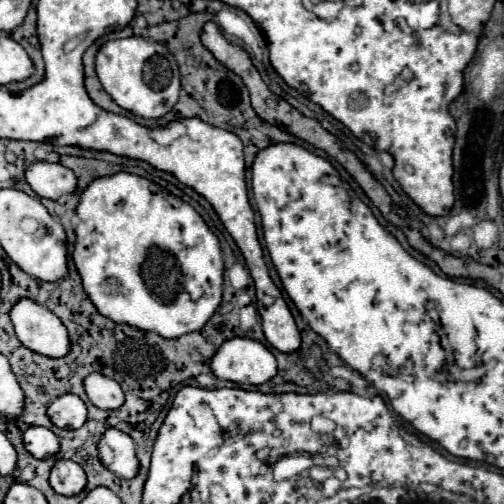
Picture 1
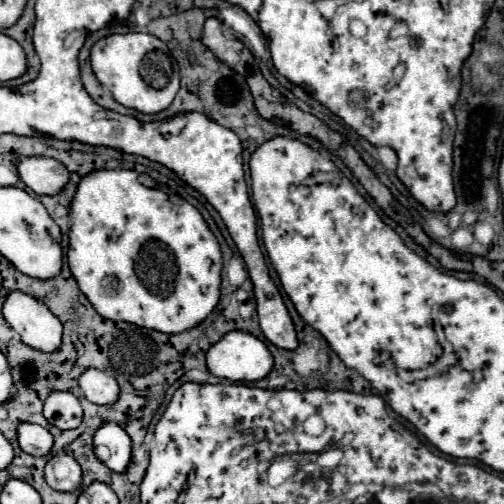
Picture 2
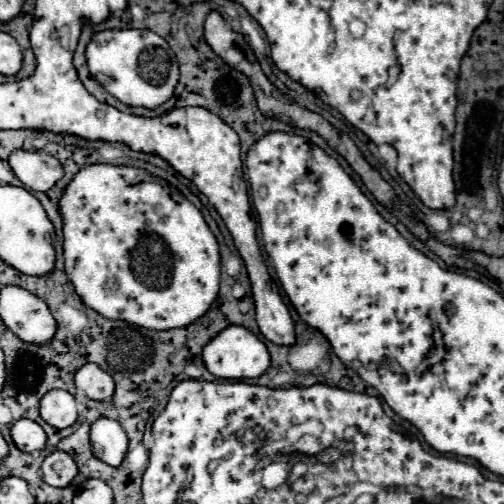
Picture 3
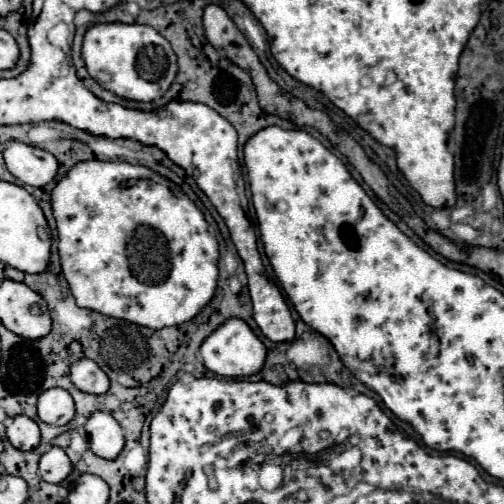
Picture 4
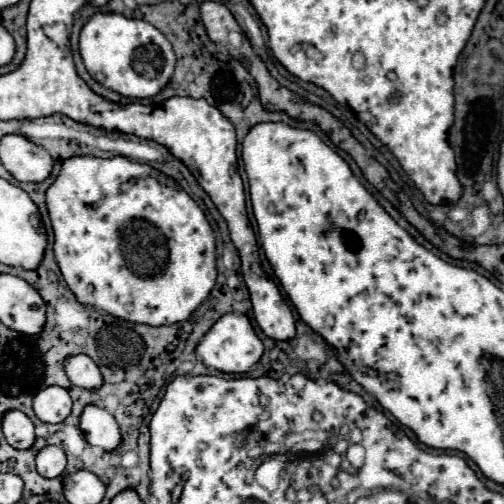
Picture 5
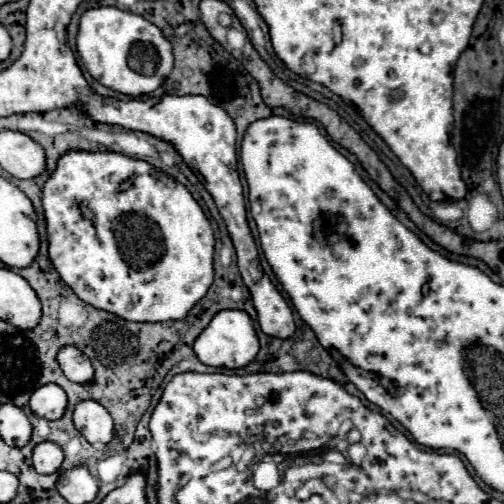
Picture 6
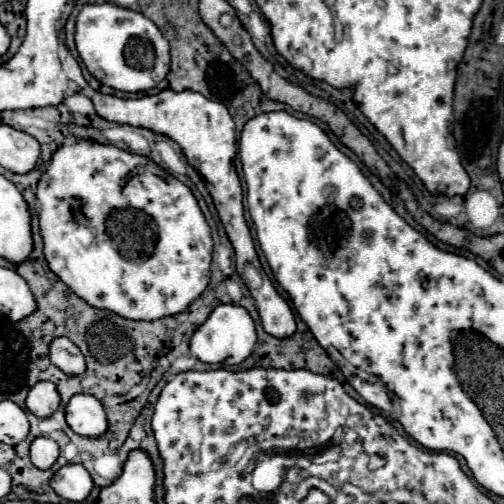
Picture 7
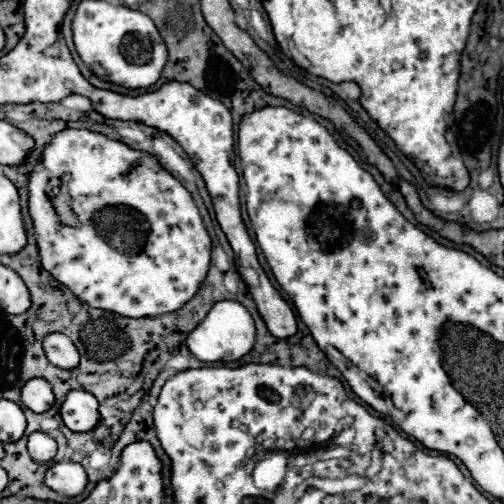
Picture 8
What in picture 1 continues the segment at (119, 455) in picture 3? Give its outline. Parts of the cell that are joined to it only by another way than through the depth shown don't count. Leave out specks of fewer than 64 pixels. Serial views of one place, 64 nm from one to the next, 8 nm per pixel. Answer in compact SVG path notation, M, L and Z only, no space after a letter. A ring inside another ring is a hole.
M110 428L108 432L104 432L98 450L102 460L106 462L106 468L118 478L130 480L138 474L140 462L136 458L136 444L128 434Z

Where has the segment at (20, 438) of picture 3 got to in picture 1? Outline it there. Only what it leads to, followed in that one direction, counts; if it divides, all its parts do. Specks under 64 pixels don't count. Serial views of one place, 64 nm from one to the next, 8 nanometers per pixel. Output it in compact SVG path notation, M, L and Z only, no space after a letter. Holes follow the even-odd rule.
M32 426L24 432L24 446L38 460L46 460L46 458L52 458L60 450L60 440L52 430Z

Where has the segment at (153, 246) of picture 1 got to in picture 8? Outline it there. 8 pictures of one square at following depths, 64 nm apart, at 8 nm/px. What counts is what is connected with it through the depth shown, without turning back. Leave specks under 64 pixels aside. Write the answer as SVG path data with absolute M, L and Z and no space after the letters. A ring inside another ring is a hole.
M64 130L60 132L44 150L44 170L40 172L34 172L30 176L30 182L28 182L28 192L30 192L30 216L34 220L34 228L36 228L36 236L38 236L38 250L40 250L40 260L42 260L42 266L58 280L62 282L64 286L68 286L68 290L78 296L82 302L90 304L92 308L102 308L102 310L108 310L108 312L116 312L120 316L126 316L126 318L146 318L146 316L160 316L160 314L166 314L166 312L176 312L180 310L200 288L200 284L204 282L206 278L206 272L208 272L208 266L210 266L210 248L212 248L212 240L208 236L208 230L204 228L204 222L202 222L202 216L194 204L194 198L192 194L170 174L166 172L160 162L146 154L146 152L138 152L138 150L132 150L128 146L124 146L122 142L116 142L116 140L110 140L102 134L96 134L96 132L90 132L90 130ZM68 176L68 194L72 198L72 210L78 218L78 226L68 226L62 222L60 214L56 212L56 204L54 204L54 196L62 192L64 188L64 182L62 178Z

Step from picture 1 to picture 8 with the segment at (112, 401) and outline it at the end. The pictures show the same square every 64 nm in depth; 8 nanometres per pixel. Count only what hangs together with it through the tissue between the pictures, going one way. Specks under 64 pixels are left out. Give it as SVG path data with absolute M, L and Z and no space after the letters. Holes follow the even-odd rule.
M52 334L44 338L44 350L48 360L64 370L72 370L80 364L80 354L76 350L76 346L72 344L72 340L64 334Z

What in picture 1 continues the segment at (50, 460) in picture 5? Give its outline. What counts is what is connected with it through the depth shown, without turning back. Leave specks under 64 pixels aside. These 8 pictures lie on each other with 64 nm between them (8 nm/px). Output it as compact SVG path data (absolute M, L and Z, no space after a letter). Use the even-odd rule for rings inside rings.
M58 460L52 468L50 484L58 494L76 496L86 488L86 474L80 464L72 460Z

